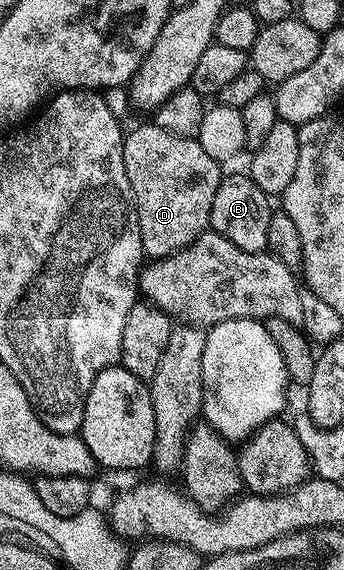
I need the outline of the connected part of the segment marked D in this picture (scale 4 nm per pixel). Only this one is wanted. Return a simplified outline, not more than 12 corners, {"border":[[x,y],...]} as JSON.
{"border":[[152,121],[125,135],[145,254],[210,230],[223,170]]}

